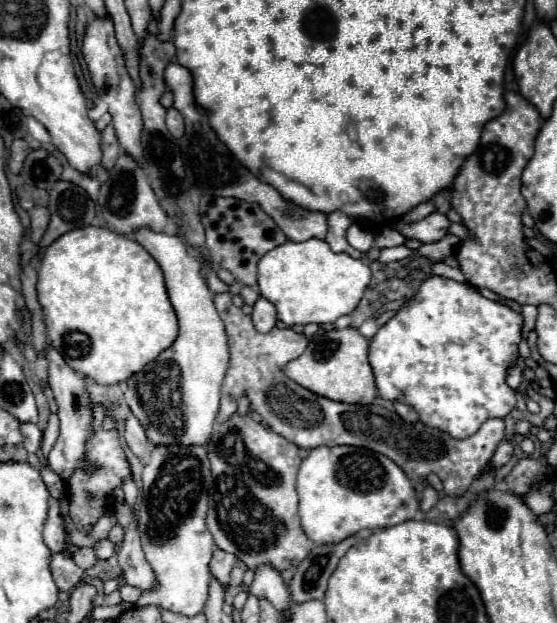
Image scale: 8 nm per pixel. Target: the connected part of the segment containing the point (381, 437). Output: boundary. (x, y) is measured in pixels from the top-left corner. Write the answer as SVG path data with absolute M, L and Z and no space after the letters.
M230 293L216 295L214 305L220 319L226 325L230 347L230 363L222 385L218 423L224 423L230 415L236 413L236 399L242 393L246 393L250 399L250 409L260 413L262 421L266 421L266 425L274 433L282 435L294 445L302 449L314 449L320 445L354 445L372 449L398 463L398 467L402 467L410 481L420 483L430 473L436 473L444 483L444 493L450 497L458 497L468 491L470 483L486 467L486 463L490 461L492 453L504 437L502 419L488 419L472 437L454 439L448 433L426 427L420 421L404 423L396 413L378 405L338 403L320 397L308 389L302 389L298 383L284 375L282 367L288 361L300 357L308 343L316 337L306 337L290 327L274 327L268 333L258 333L252 325L250 315L242 313L242 309L232 305Z

